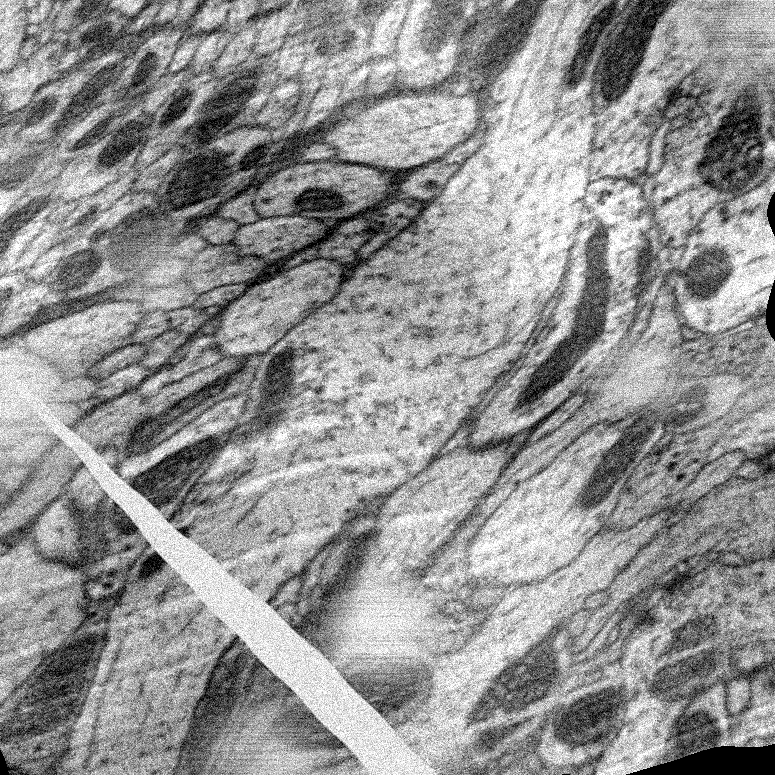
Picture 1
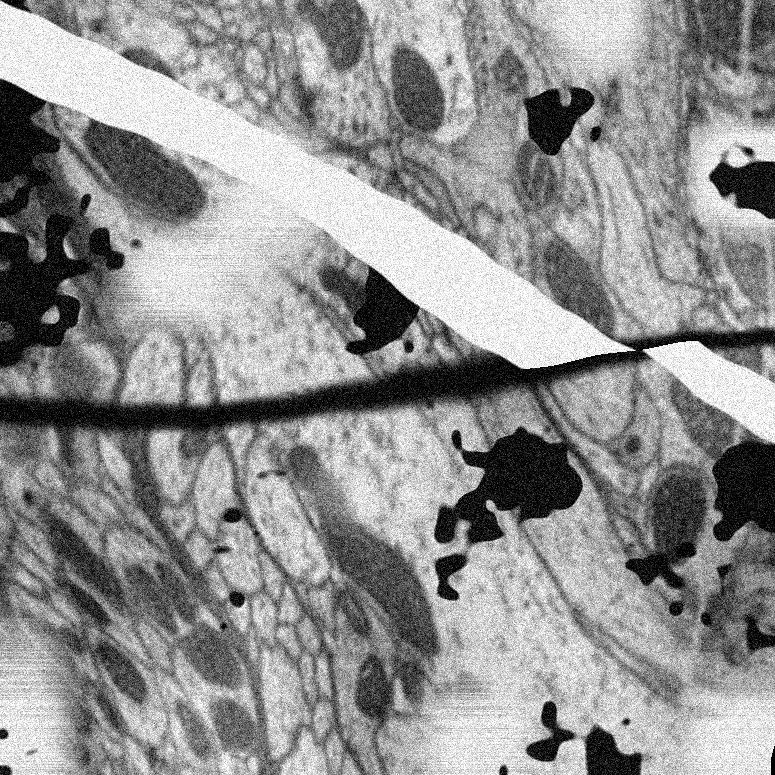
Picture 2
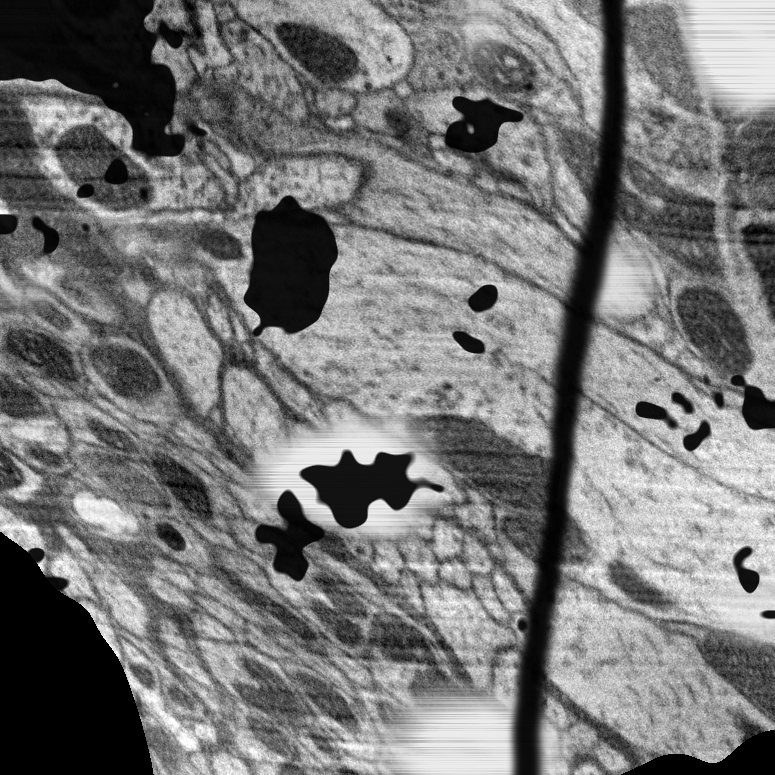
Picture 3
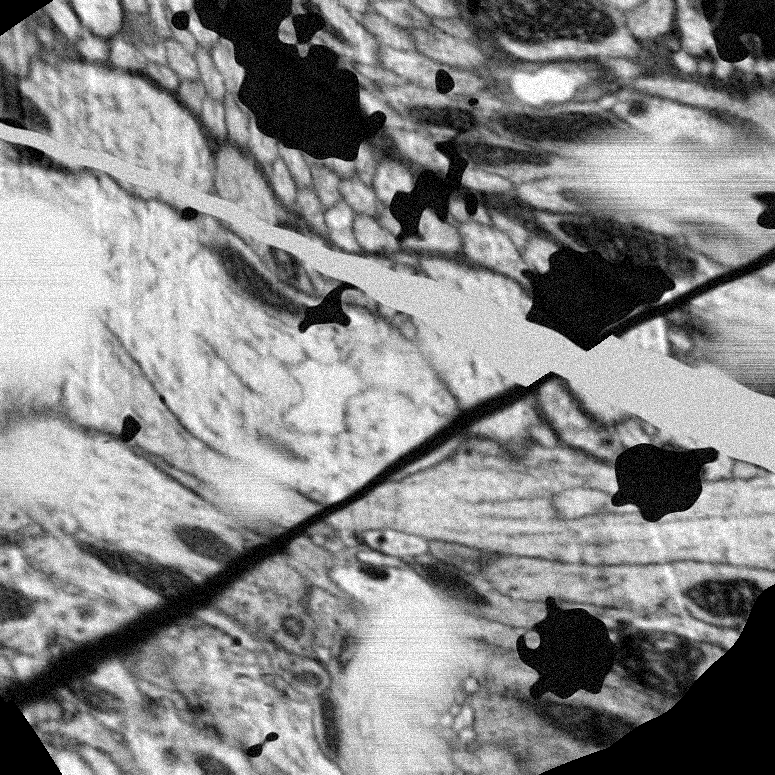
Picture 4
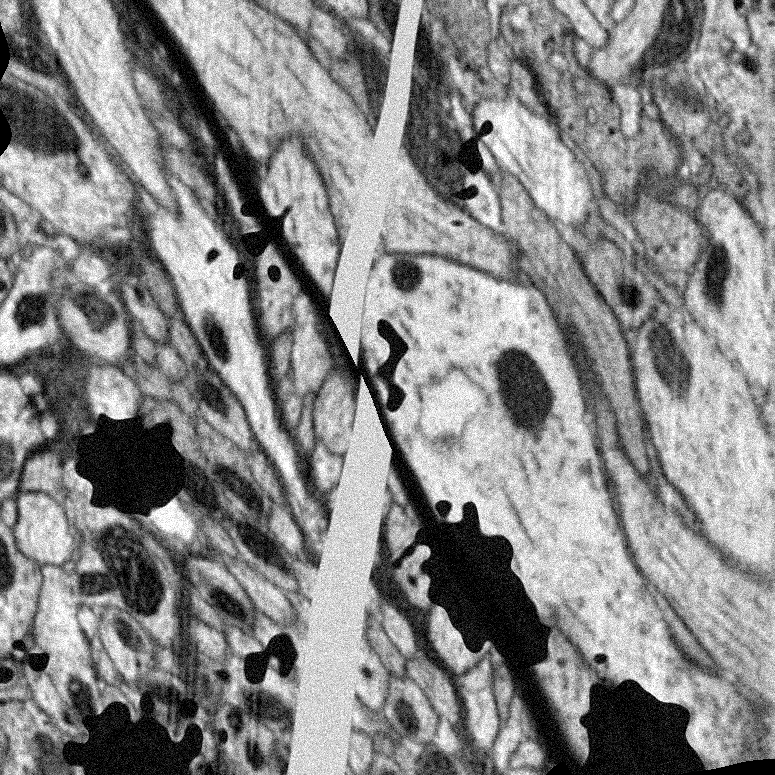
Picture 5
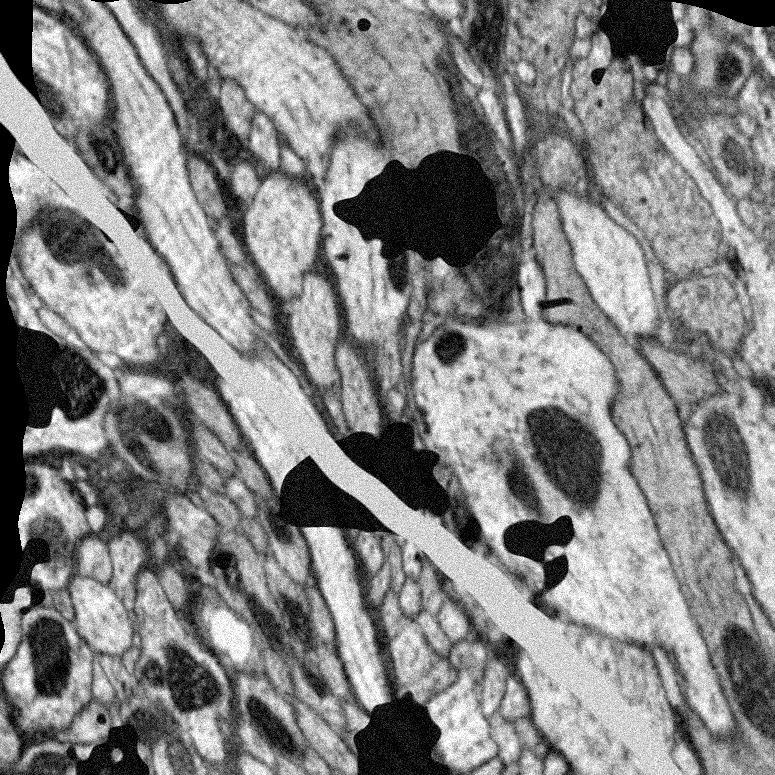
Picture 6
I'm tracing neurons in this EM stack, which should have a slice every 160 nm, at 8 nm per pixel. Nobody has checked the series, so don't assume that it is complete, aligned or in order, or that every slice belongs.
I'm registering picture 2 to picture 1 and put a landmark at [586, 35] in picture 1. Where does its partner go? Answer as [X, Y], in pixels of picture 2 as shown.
[133, 217]

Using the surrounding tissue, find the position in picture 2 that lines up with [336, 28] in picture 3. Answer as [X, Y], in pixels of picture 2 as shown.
[438, 65]

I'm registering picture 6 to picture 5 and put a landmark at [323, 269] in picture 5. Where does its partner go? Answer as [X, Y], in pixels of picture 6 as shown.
[389, 329]

